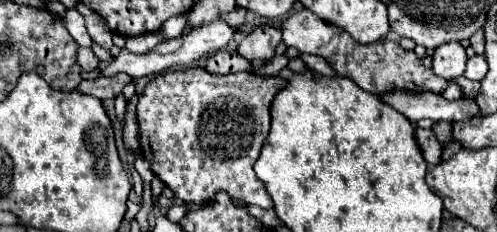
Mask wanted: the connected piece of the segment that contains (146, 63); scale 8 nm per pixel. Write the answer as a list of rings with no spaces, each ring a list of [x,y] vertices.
[[[216,21],[216,23],[208,23],[208,25],[202,25],[202,27],[190,29],[184,37],[164,41],[164,43],[156,45],[154,49],[150,49],[144,55],[134,55],[126,47],[122,47],[120,49],[120,55],[116,59],[112,59],[112,63],[108,67],[104,67],[100,71],[100,75],[110,77],[110,75],[116,75],[116,73],[128,73],[130,77],[148,77],[148,75],[158,75],[158,73],[174,67],[174,65],[190,65],[192,61],[198,61],[200,57],[208,55],[210,51],[216,53],[218,49],[224,49],[234,39],[234,33],[236,31],[228,23]]]

